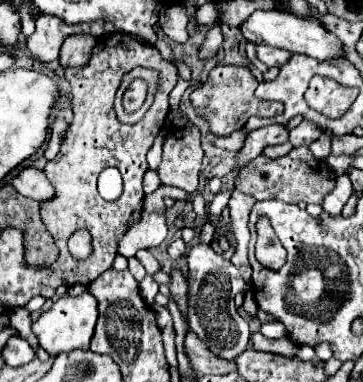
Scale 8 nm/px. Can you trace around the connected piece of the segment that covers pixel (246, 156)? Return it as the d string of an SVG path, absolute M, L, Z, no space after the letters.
M279 124L263 126L263 128L247 134L247 140L237 154L237 170L245 168L253 158L261 156L265 146L283 144L283 142L287 142L287 138L289 138L289 132L285 130L285 126L279 126Z

